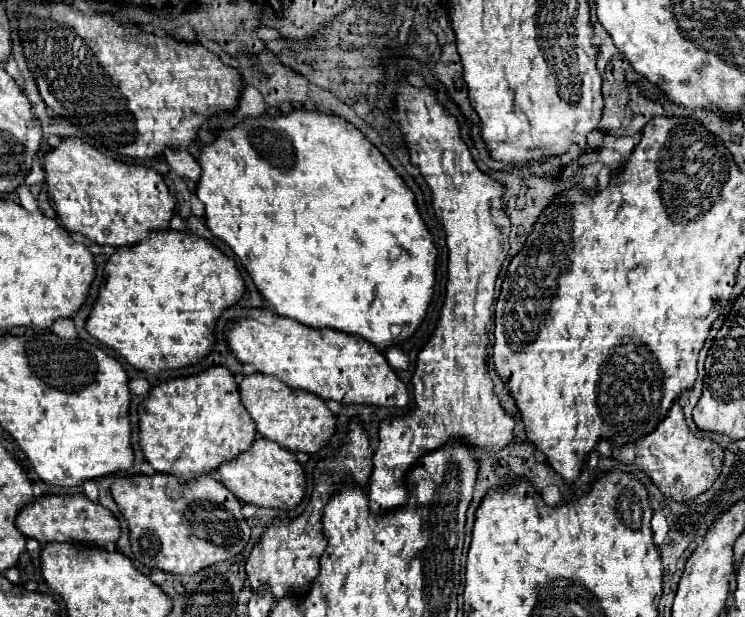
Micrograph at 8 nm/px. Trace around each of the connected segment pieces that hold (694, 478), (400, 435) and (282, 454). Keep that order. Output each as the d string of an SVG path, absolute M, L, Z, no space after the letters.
M675 403L669 409L667 419L661 421L653 435L647 435L645 439L639 439L629 447L613 451L613 459L643 471L667 499L673 499L675 503L691 503L701 493L709 491L719 477L723 467L723 449L707 437L695 437L685 423L679 403Z
M401 81L399 87L397 87L397 109L393 111L393 119L397 121L401 133L405 135L405 143L409 147L409 153L411 153L411 163L417 165L433 193L433 209L435 209L435 215L437 219L443 223L443 229L447 233L447 247L449 247L449 281L447 281L447 295L445 295L445 305L441 309L441 317L439 317L439 323L437 323L437 329L433 333L433 337L427 341L427 345L421 349L419 357L417 357L417 367L415 367L415 373L413 373L413 379L411 379L411 385L413 385L413 399L415 399L415 411L409 413L407 419L387 419L381 423L379 427L379 447L373 455L373 475L371 475L371 481L369 481L369 511L375 513L375 515L383 515L387 511L393 511L397 507L403 507L407 503L407 487L405 487L405 479L407 479L407 473L413 469L415 463L419 463L419 459L423 455L427 455L429 451L437 451L441 449L443 445L451 443L453 439L455 441L461 441L473 449L481 449L489 455L497 453L499 449L503 449L505 445L509 445L513 441L513 419L501 409L499 405L499 399L495 397L493 393L493 381L489 377L489 371L487 371L487 349L489 349L489 325L491 325L491 305L493 305L493 295L495 295L495 281L499 277L499 271L501 271L501 265L509 253L509 219L505 219L505 215L501 215L501 191L503 191L503 185L499 185L497 181L493 181L489 175L481 173L479 167L475 165L467 145L463 143L461 135L459 135L459 125L455 121L455 117L451 117L439 103L437 103L437 97L435 93L429 89L429 87L411 87L407 81Z
M257 439L249 451L241 453L235 461L223 463L217 473L221 475L221 481L241 503L251 503L257 507L273 507L273 509L293 509L301 503L305 497L307 481L305 471L299 465L295 453L289 453L287 449L279 447L273 441Z

